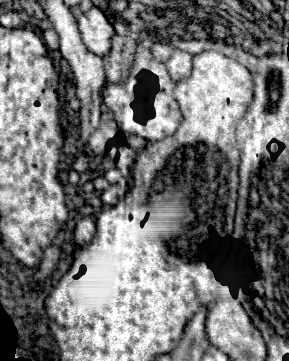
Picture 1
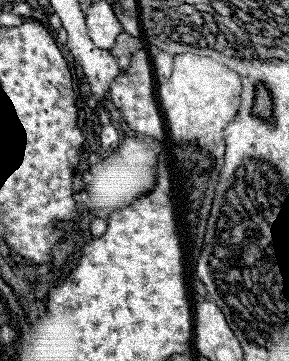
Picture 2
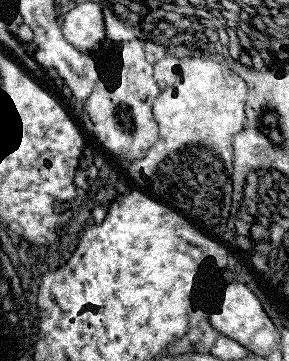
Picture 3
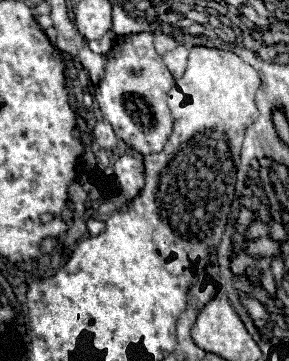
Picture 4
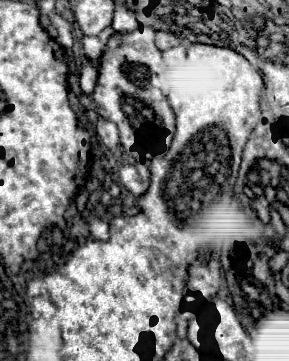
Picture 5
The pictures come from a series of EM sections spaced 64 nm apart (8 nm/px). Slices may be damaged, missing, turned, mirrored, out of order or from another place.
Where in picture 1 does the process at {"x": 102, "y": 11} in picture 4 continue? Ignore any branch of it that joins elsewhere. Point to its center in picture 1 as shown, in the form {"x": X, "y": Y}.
{"x": 96, "y": 31}

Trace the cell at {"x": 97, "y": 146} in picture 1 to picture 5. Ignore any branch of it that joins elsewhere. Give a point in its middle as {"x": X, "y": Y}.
{"x": 109, "y": 132}

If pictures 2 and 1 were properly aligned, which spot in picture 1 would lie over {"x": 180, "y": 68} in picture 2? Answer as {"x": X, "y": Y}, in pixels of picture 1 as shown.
{"x": 199, "y": 65}

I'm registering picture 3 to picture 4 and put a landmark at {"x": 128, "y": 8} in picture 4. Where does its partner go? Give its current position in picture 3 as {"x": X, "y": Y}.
{"x": 123, "y": 10}

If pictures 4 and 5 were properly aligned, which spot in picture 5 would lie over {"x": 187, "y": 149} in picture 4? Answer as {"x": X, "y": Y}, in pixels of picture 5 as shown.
{"x": 187, "y": 149}

